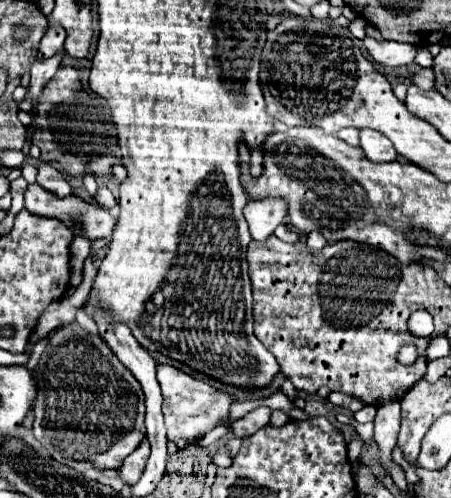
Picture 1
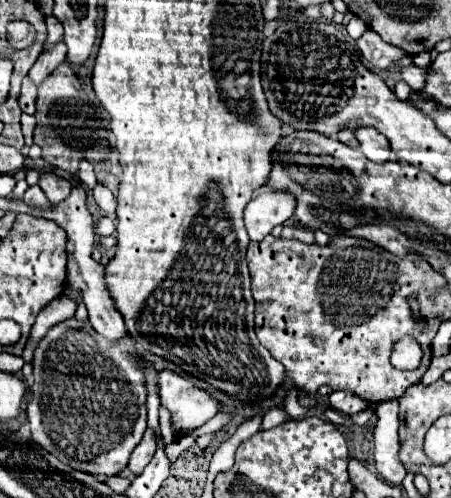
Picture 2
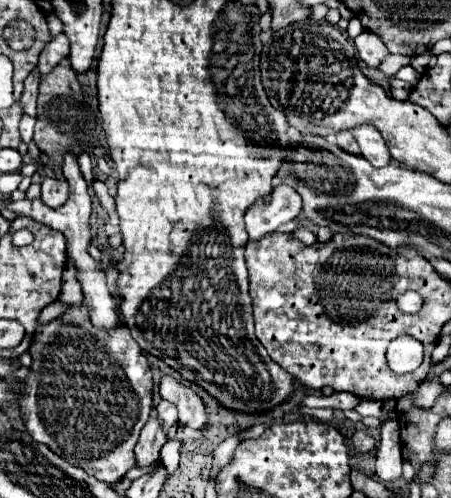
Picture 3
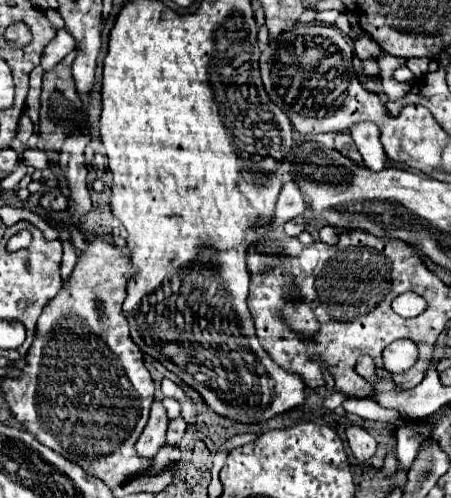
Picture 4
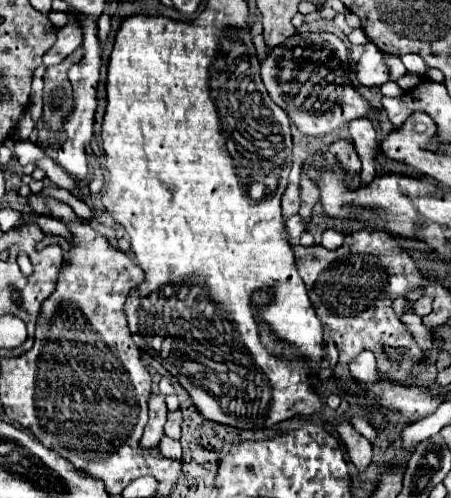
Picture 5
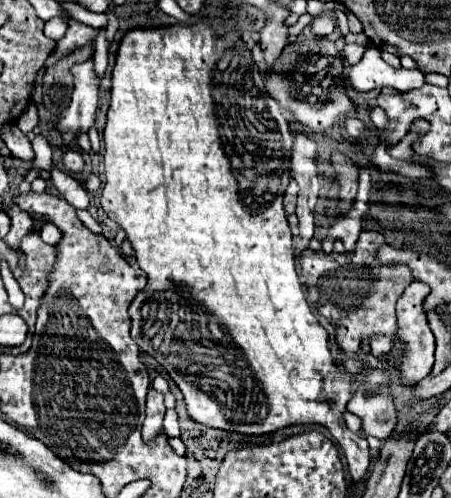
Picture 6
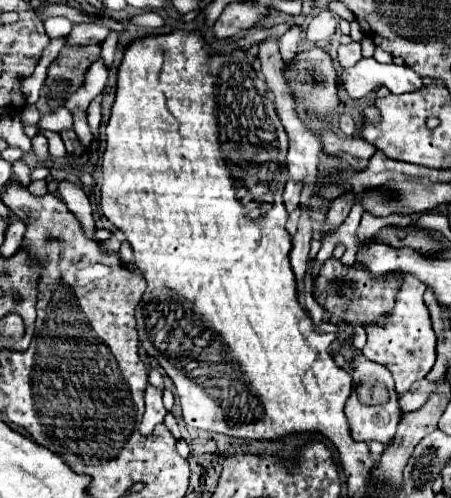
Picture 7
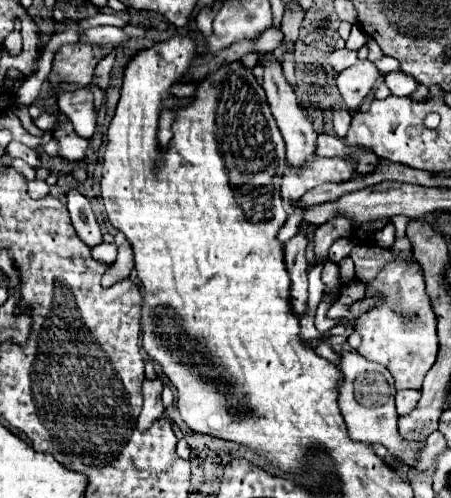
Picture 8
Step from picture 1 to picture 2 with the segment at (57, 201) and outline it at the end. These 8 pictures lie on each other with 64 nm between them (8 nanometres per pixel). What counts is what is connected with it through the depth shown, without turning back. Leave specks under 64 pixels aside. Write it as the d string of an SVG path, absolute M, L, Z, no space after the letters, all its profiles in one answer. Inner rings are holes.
M36 184L36 186L30 186L24 194L24 202L30 206L30 208L50 208L50 200L44 196L42 188ZM108 216L96 218L92 226L94 226L94 234L96 234L96 236L110 236L110 234L114 232L114 222L112 222Z

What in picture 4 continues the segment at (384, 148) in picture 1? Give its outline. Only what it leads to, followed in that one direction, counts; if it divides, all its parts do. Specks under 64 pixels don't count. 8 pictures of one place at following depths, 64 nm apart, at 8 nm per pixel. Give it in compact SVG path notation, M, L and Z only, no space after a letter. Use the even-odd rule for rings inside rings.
M372 122L354 124L350 128L350 134L362 154L364 166L368 166L372 170L382 170L386 166L388 156L384 152L382 142L380 142L380 130L376 128L376 124L372 124Z

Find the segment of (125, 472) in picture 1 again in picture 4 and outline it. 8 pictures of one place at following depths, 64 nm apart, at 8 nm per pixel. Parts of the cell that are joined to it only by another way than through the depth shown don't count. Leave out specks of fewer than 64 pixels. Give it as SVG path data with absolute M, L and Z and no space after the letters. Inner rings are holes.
M154 402L150 410L150 420L140 440L136 442L136 452L142 458L154 458L160 452L160 448L166 444L166 428L168 428L166 410L160 402Z

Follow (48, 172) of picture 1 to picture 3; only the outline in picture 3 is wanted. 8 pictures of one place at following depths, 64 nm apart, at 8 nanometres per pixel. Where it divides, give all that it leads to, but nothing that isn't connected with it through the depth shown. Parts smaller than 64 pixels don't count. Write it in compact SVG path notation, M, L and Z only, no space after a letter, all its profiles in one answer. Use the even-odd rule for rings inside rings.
M44 178L42 180L42 202L46 206L60 206L68 200L68 182L58 180L58 178Z

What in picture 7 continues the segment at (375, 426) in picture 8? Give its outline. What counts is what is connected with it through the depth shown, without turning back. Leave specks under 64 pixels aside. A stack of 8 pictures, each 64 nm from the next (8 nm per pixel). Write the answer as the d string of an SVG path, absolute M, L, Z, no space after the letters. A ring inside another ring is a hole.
M358 354L352 362L352 394L346 400L346 418L350 422L350 432L356 440L370 442L378 440L382 444L388 444L392 436L396 434L396 426L400 422L400 410L396 402L396 390L394 390L394 380L388 368L364 358Z

